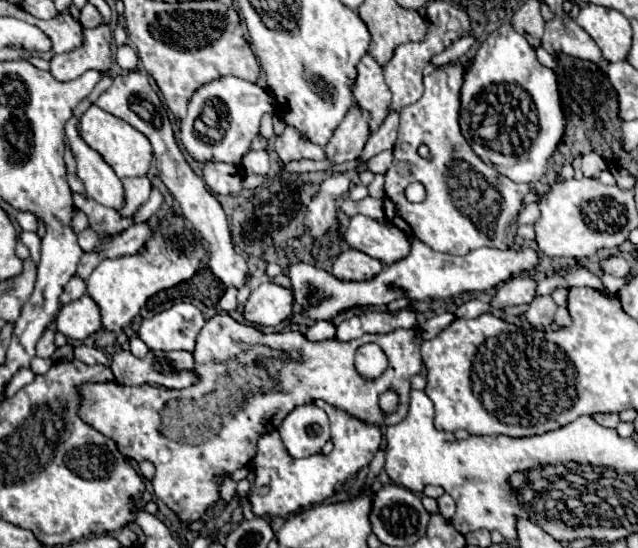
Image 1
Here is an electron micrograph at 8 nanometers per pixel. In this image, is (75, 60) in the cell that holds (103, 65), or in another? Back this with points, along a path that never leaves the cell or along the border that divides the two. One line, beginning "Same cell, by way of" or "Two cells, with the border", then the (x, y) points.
Same cell, by way of (89, 62)

